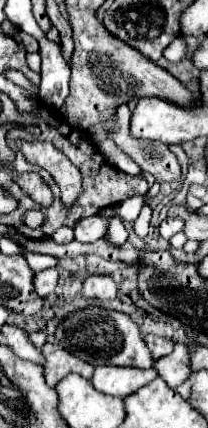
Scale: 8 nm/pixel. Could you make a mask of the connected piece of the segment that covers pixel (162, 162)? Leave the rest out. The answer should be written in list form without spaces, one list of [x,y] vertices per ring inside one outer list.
[[[121,105],[117,109],[117,127],[109,135],[133,161],[147,173],[155,177],[157,183],[171,183],[171,181],[183,181],[181,167],[177,163],[177,157],[169,151],[167,145],[161,141],[147,141],[147,139],[133,139],[131,137],[131,109],[127,105]]]

